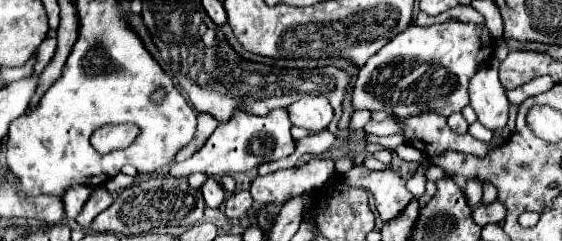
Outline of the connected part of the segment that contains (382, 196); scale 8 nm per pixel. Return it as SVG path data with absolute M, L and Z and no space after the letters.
M354 165L346 175L344 175L348 185L364 187L370 189L374 199L376 199L376 209L380 213L380 219L386 223L390 217L396 217L406 209L410 203L412 195L406 189L406 181L402 179L400 173L392 169L384 171L368 171L362 165Z

